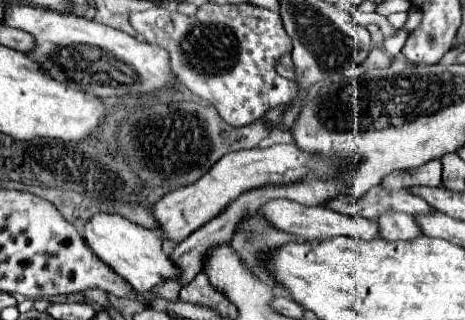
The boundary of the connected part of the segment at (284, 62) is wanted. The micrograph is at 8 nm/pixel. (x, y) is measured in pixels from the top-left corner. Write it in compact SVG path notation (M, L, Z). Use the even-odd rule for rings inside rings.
M287 53L287 55L283 55L283 57L279 59L277 69L279 69L279 73L281 73L283 77L287 77L287 79L297 77L297 71L295 71L295 65L293 65L293 59L291 59L291 55L289 55L289 53Z

